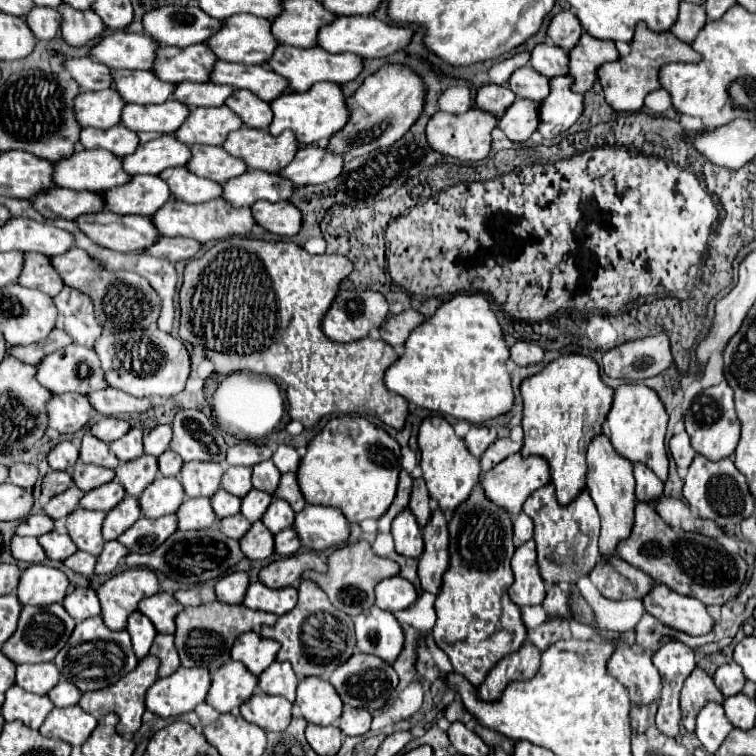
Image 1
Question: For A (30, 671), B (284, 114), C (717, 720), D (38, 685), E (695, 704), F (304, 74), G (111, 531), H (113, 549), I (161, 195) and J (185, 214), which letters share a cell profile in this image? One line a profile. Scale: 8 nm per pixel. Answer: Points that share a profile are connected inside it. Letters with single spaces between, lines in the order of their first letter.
A D
B
C
E
F
G
H
I
J

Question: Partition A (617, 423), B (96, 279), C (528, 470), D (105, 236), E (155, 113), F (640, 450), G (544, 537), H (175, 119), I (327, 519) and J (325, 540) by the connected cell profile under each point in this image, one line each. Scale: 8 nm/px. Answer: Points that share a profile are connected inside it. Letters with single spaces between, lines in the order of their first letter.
A F
B
C
D
E H
G
I J

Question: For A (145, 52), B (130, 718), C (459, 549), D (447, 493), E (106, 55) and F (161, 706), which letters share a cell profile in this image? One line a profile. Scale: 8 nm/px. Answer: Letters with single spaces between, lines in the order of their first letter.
A E
B
C
D
F

